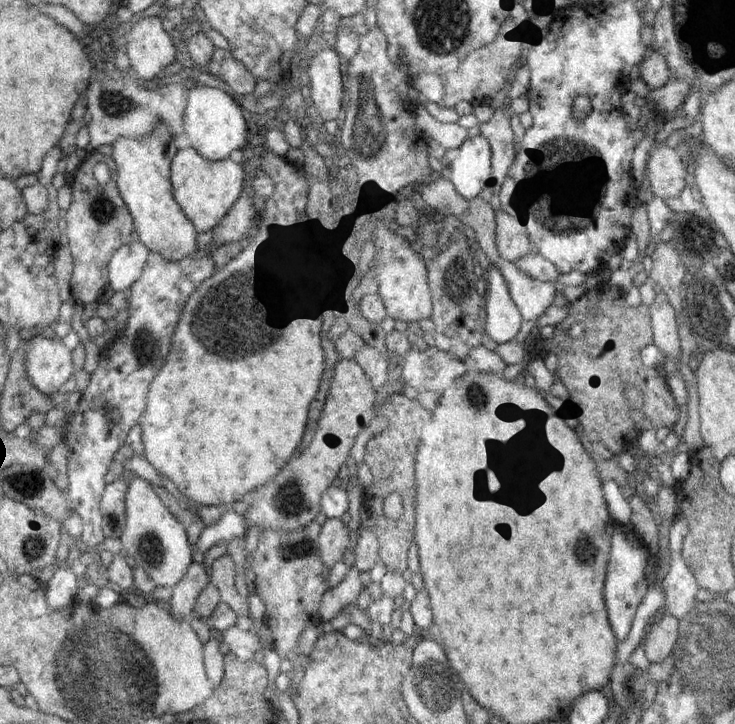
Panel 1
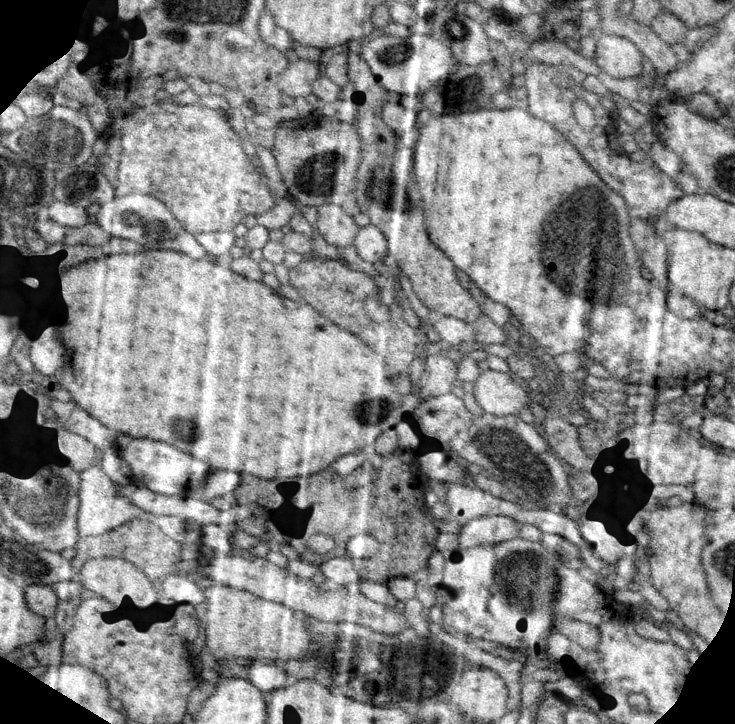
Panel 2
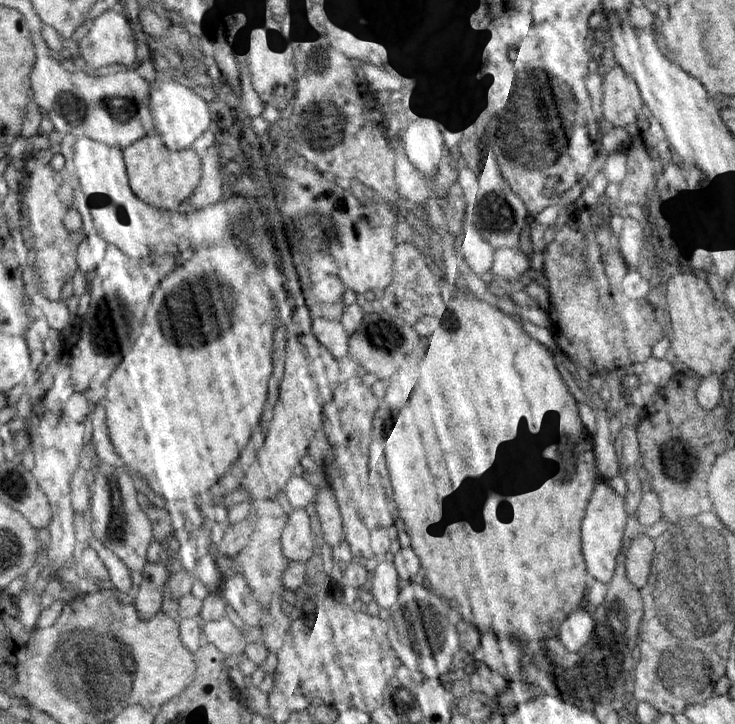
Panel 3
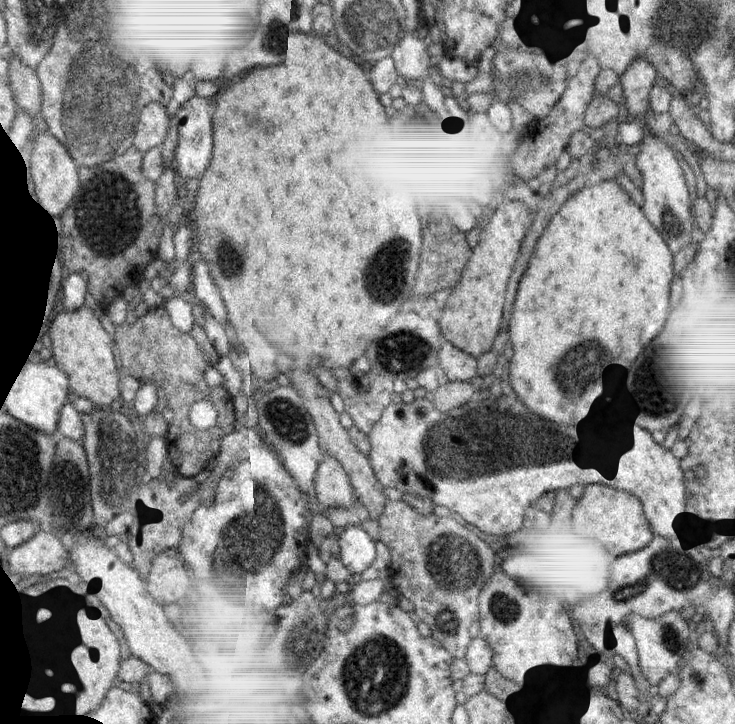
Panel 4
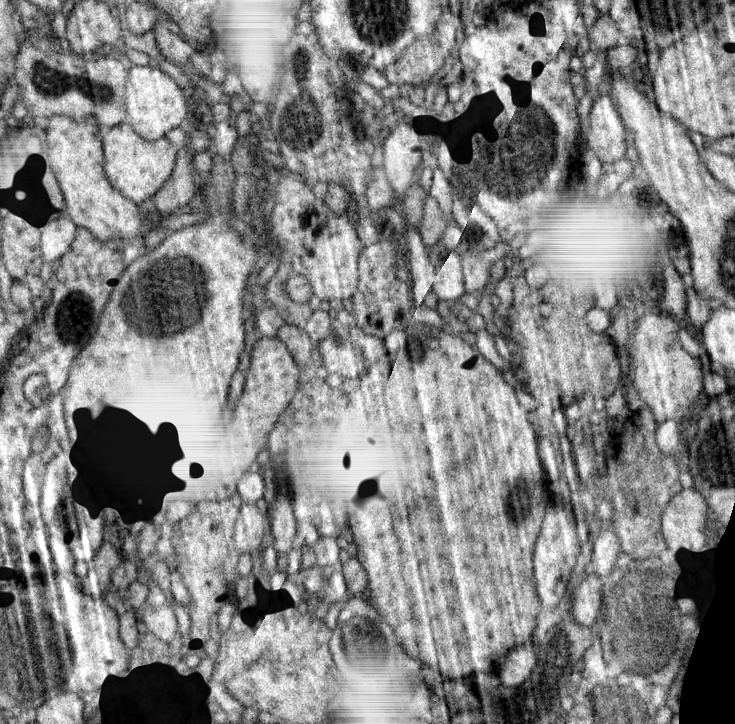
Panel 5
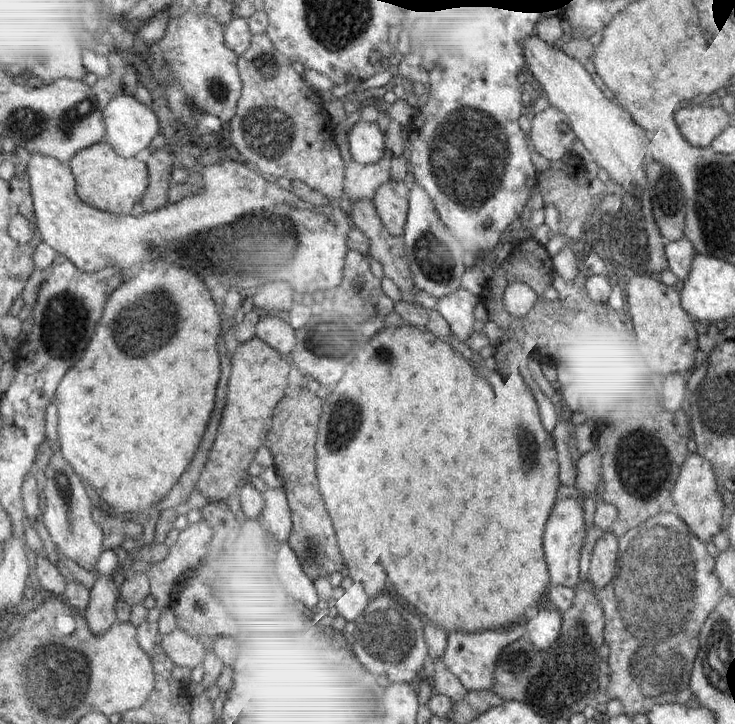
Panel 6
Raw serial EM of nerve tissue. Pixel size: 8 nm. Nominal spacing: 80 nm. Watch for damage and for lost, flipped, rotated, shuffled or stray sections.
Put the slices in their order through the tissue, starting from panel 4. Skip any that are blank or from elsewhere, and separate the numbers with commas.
4, 6, 3, 5, 1, 2

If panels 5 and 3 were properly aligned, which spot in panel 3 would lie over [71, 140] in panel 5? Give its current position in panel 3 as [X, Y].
[92, 155]

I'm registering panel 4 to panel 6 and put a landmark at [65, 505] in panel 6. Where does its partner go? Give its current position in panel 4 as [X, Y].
[669, 195]

